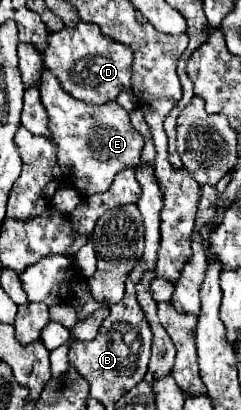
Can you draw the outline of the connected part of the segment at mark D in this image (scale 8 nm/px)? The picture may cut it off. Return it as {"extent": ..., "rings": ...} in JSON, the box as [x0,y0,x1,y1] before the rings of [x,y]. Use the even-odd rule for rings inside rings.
{"extent":[44,22,132,104],"rings":[[[80,22],[76,28],[62,28],[58,32],[50,32],[48,46],[44,52],[44,66],[52,70],[62,88],[86,102],[86,104],[106,104],[110,100],[116,100],[116,96],[122,90],[130,90],[130,80],[132,80],[132,50],[128,46],[122,46],[98,30],[98,26]],[[78,60],[88,60],[88,76],[82,78],[80,74],[74,72],[74,64]]]}

